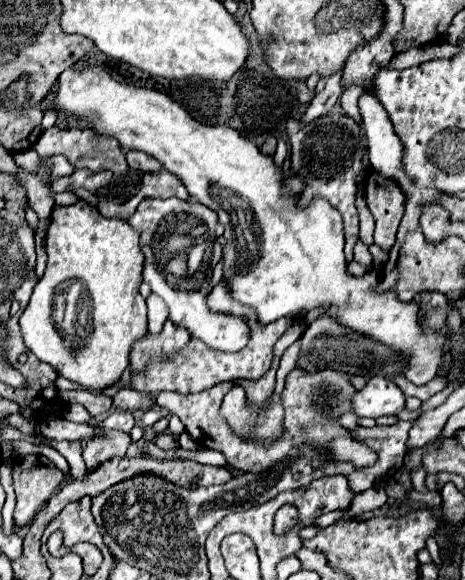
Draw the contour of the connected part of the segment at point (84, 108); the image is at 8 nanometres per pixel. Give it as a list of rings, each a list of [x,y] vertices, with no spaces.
[[[68,68],[60,74],[60,88],[56,94],[48,94],[42,100],[42,108],[52,106],[66,114],[68,120],[88,120],[98,136],[112,136],[116,138],[122,148],[128,150],[142,150],[156,160],[162,162],[168,172],[180,176],[184,186],[188,188],[190,196],[194,196],[200,204],[212,208],[218,214],[218,220],[224,224],[224,238],[226,244],[222,248],[224,260],[224,280],[232,298],[240,304],[252,306],[256,310],[260,324],[270,324],[278,318],[294,318],[296,314],[308,314],[314,308],[334,306],[334,318],[354,330],[356,334],[368,336],[384,346],[390,346],[406,358],[402,374],[416,386],[428,384],[434,380],[444,368],[444,346],[446,346],[446,332],[424,328],[420,306],[416,302],[404,304],[396,292],[390,288],[386,292],[378,292],[380,272],[366,272],[360,278],[348,274],[348,262],[344,258],[344,232],[342,232],[342,216],[332,208],[326,200],[312,200],[306,206],[300,206],[300,194],[292,194],[284,188],[284,172],[280,166],[274,164],[272,156],[260,152],[260,148],[238,134],[238,130],[230,126],[206,126],[190,118],[190,114],[168,98],[162,92],[134,88],[126,84],[118,84],[110,78],[102,68],[84,68],[76,72]]]

